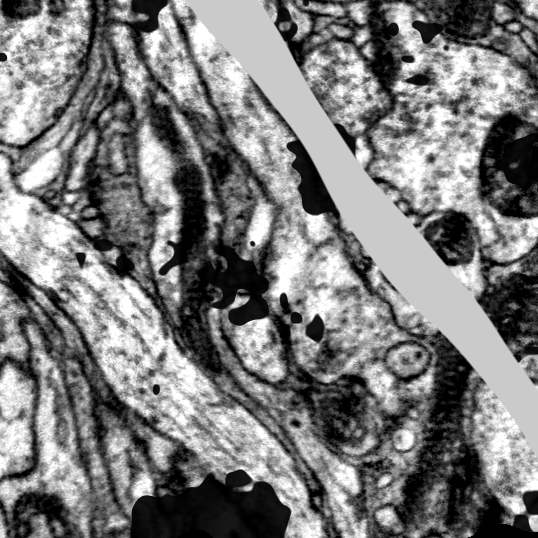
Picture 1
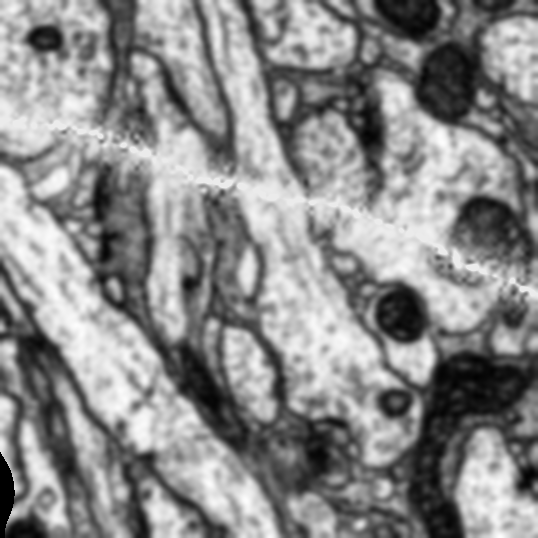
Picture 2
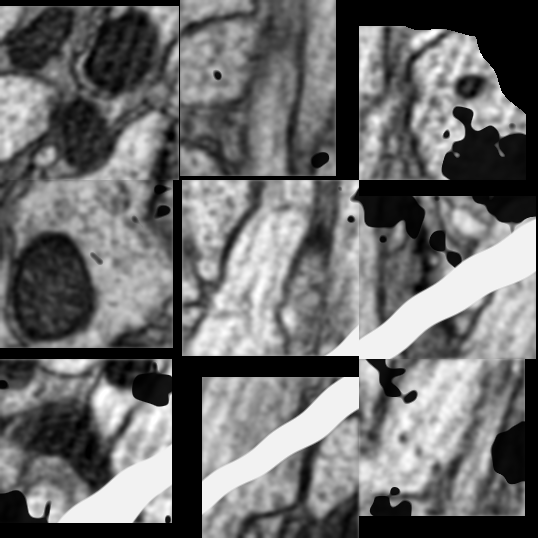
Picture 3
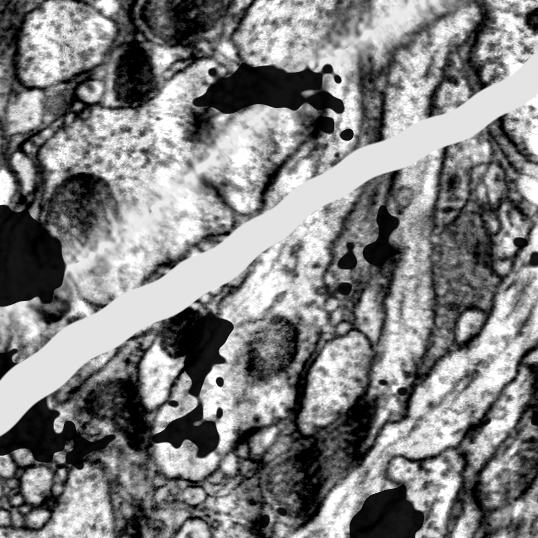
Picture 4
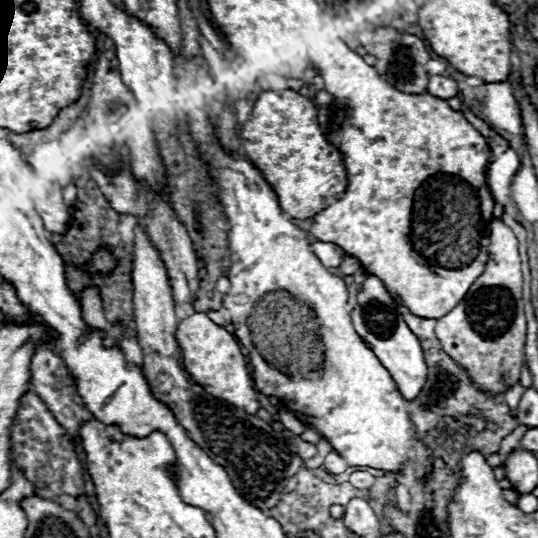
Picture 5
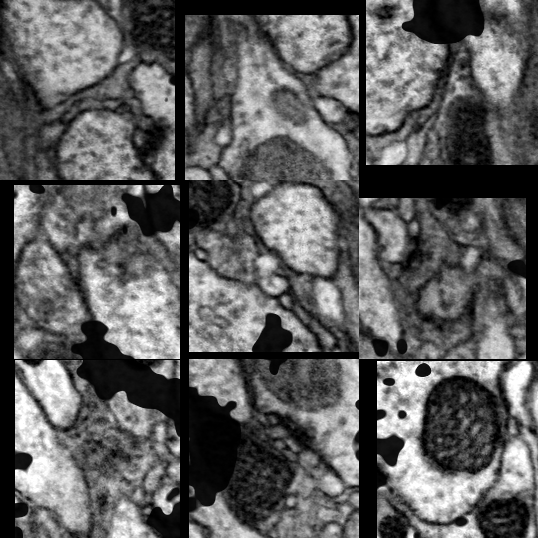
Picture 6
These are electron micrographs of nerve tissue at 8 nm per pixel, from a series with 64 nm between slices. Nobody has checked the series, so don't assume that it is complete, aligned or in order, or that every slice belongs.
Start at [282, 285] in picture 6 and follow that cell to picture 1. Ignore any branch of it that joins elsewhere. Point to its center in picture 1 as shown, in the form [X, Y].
[501, 13]

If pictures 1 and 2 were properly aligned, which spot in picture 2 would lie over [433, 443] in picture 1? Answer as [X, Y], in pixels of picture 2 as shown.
[410, 491]

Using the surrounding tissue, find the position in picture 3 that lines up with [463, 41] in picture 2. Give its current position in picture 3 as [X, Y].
[64, 96]

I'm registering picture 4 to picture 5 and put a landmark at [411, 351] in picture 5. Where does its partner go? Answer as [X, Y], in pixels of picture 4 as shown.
[146, 371]

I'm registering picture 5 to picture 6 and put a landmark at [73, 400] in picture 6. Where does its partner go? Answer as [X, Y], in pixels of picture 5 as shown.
[426, 375]

